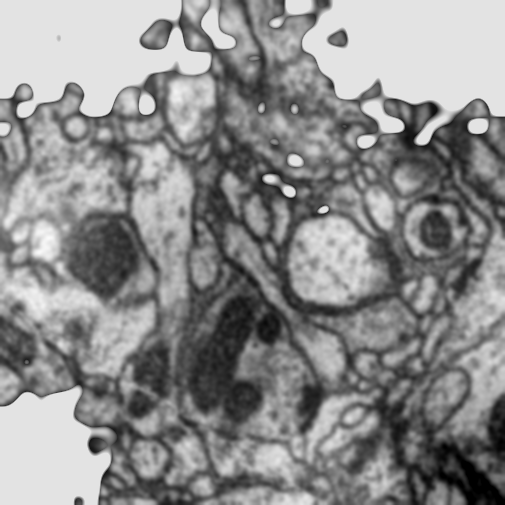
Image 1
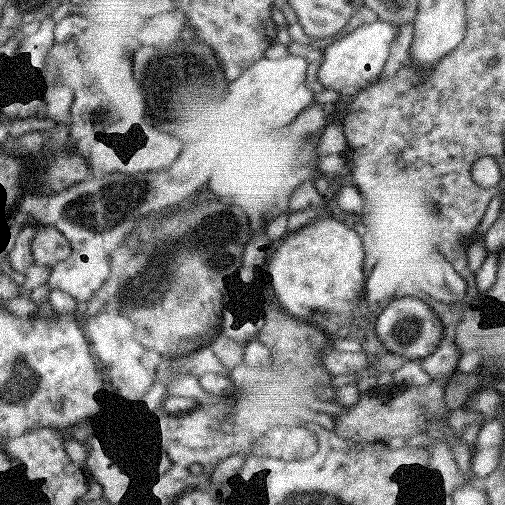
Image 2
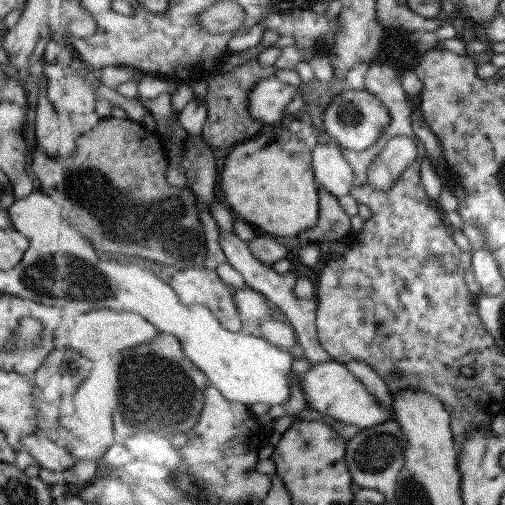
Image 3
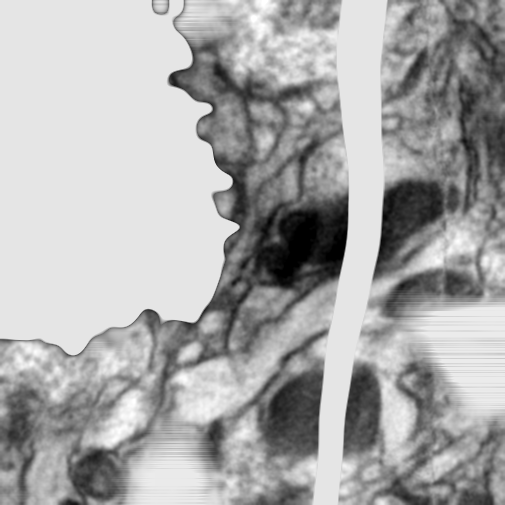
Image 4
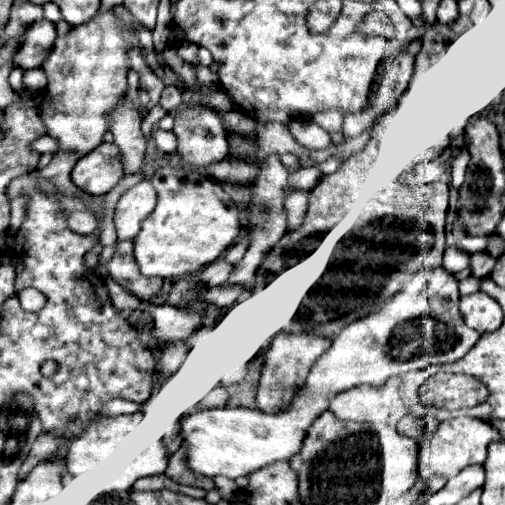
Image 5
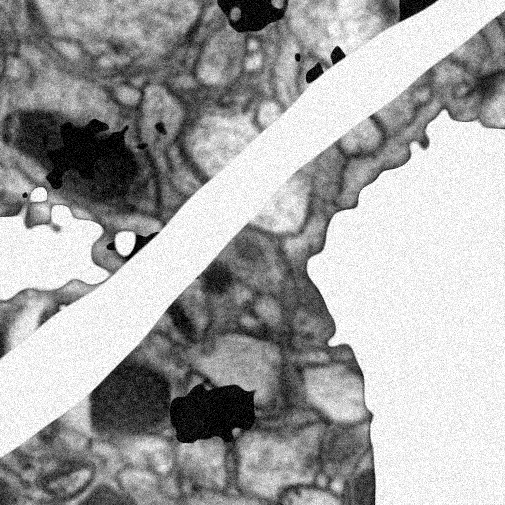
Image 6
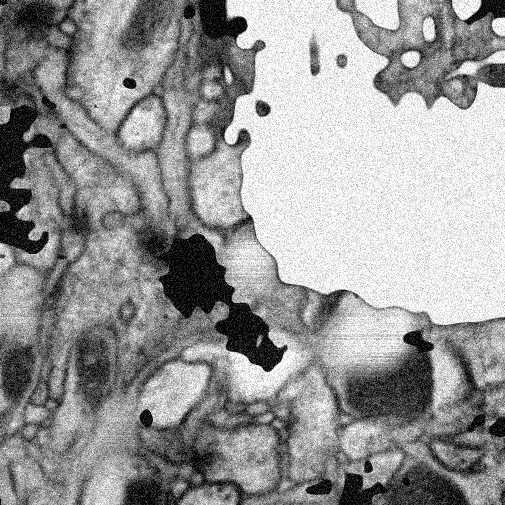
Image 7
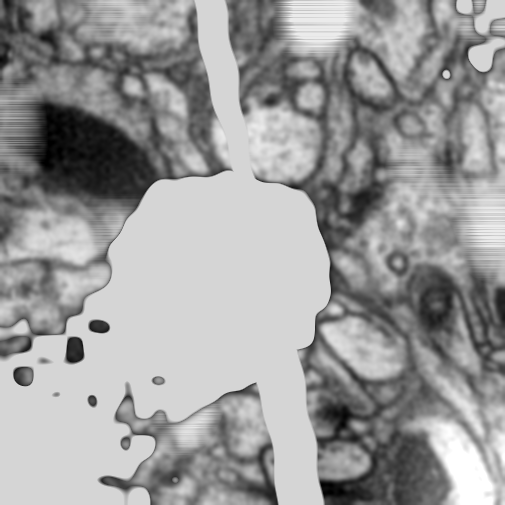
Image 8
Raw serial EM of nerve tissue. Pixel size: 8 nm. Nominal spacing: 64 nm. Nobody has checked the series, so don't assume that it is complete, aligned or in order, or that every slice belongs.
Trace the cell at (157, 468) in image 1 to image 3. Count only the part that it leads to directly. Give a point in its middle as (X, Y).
(6, 248)

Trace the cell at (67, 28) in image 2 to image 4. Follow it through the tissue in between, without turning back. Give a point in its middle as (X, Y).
(461, 454)

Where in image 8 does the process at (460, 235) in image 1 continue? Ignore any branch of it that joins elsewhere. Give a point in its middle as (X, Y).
(362, 74)

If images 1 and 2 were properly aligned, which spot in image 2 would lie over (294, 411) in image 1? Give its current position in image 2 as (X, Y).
(177, 336)

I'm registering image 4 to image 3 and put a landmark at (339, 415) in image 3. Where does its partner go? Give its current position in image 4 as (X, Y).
(131, 437)

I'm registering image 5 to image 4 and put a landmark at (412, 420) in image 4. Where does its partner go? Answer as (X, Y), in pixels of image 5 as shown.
(412, 464)

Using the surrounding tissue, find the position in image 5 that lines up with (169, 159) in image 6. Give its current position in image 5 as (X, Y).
(247, 249)

